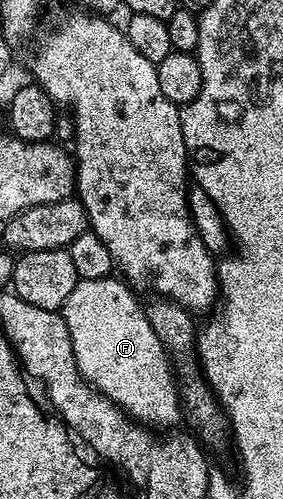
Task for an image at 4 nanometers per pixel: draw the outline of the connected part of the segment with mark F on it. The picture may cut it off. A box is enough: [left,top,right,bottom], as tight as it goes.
[62,279,182,429]

